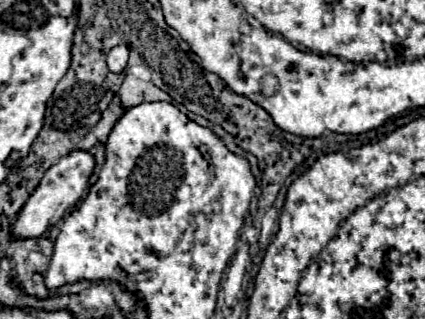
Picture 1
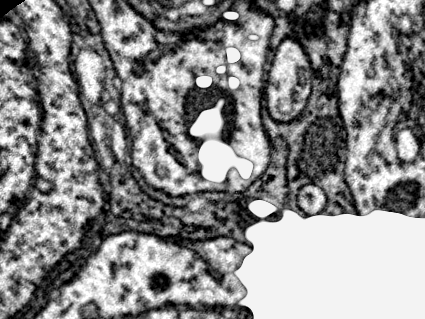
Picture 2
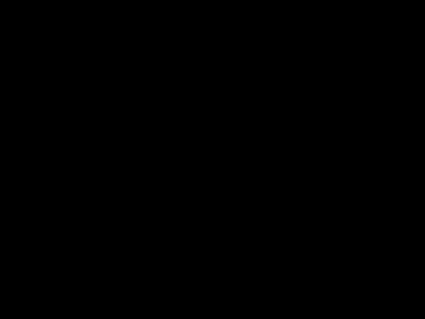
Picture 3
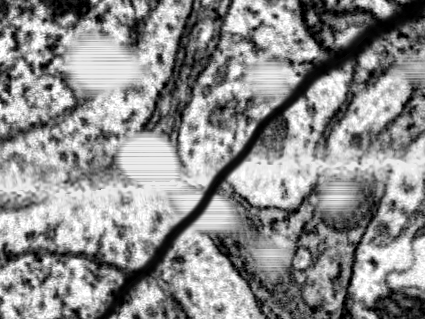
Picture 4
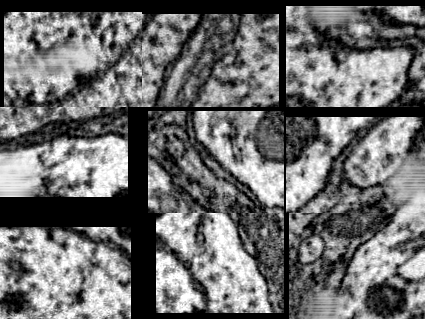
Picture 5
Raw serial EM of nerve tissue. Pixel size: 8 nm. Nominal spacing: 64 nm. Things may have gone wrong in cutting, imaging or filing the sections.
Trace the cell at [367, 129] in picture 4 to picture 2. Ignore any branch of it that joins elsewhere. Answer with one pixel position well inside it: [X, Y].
[289, 86]

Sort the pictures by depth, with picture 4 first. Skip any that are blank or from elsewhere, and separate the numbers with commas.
4, 1, 5, 2

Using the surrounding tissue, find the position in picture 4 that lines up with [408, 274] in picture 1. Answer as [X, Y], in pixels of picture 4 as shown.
[25, 43]

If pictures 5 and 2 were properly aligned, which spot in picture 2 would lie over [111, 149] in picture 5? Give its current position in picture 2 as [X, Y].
[116, 249]

